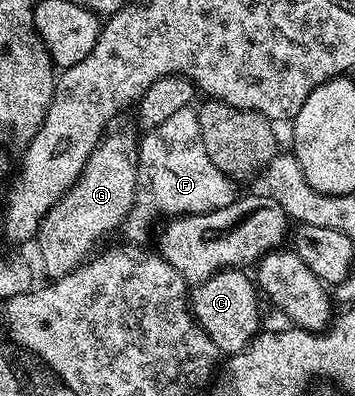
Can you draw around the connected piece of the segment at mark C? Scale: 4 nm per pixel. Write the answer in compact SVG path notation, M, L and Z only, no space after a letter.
M243 268L223 269L220 273L210 275L210 279L195 286L190 293L190 308L193 317L224 355L242 352L262 329L260 325L261 298L258 296L258 289L253 278L249 274L247 277L244 273L247 272Z

